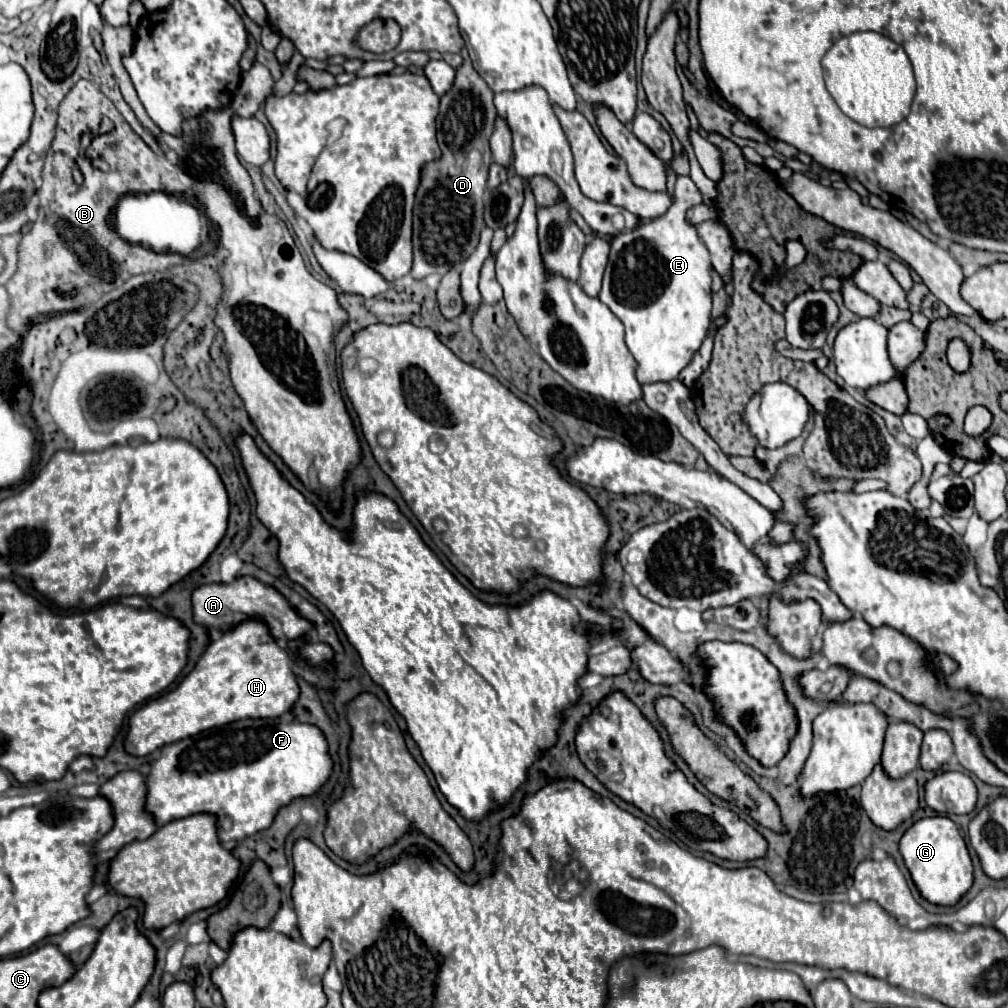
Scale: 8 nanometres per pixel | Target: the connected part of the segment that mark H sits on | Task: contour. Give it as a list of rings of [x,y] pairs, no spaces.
[[[245,620],[235,630],[211,642],[195,668],[171,690],[149,700],[129,718],[125,752],[149,756],[159,748],[195,736],[203,730],[245,718],[277,718],[299,698],[299,686],[291,672],[291,658],[271,638],[259,620]]]

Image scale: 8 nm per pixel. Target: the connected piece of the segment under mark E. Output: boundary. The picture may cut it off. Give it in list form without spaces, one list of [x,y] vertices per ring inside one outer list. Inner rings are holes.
[[[677,176],[675,180],[675,192],[673,192],[673,202],[671,202],[671,208],[659,216],[657,220],[653,222],[643,222],[635,232],[623,232],[619,236],[615,236],[615,240],[611,242],[611,254],[609,254],[609,264],[607,264],[607,270],[605,270],[605,276],[603,276],[603,288],[601,288],[601,294],[599,294],[599,300],[603,304],[609,306],[609,310],[623,322],[625,326],[625,344],[629,348],[629,352],[633,354],[633,358],[637,360],[637,380],[641,384],[655,384],[655,382],[669,382],[669,380],[675,380],[679,376],[679,372],[691,362],[693,354],[701,348],[707,332],[709,332],[709,326],[711,326],[711,256],[705,248],[705,244],[699,240],[697,236],[697,230],[693,226],[689,226],[685,222],[685,212],[693,206],[693,204],[701,204],[701,192],[699,188],[693,184],[693,180],[689,176]]]

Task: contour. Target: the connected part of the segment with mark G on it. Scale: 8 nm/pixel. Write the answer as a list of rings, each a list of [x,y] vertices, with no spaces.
[[[947,816],[921,818],[911,828],[905,830],[899,850],[903,854],[905,866],[911,872],[913,882],[917,884],[923,898],[933,904],[955,904],[973,884],[973,864],[967,852],[967,844],[959,834],[959,828]]]

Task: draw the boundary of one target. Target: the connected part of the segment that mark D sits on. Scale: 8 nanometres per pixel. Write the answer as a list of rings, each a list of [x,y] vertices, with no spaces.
[[[461,50],[463,66],[457,68],[453,88],[441,98],[437,116],[437,140],[443,156],[425,164],[421,186],[413,208],[413,268],[411,276],[421,280],[427,274],[445,274],[463,262],[479,242],[483,228],[483,192],[491,164],[489,136],[497,116],[493,92],[473,68],[467,50]]]

